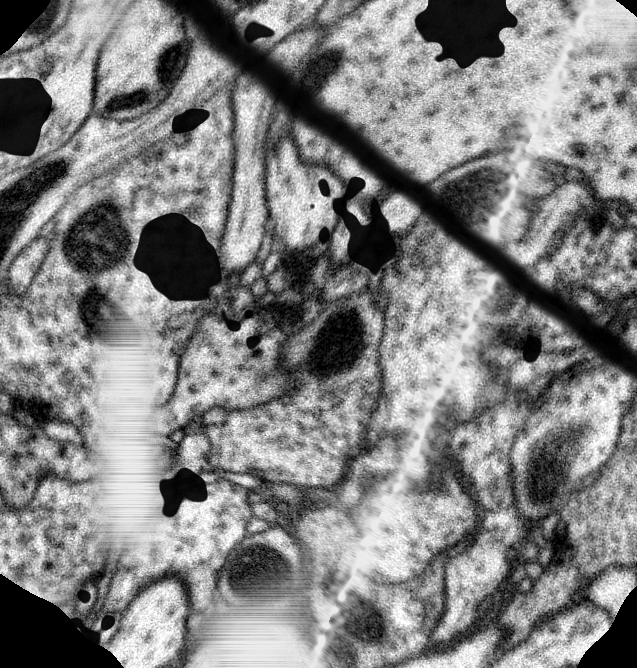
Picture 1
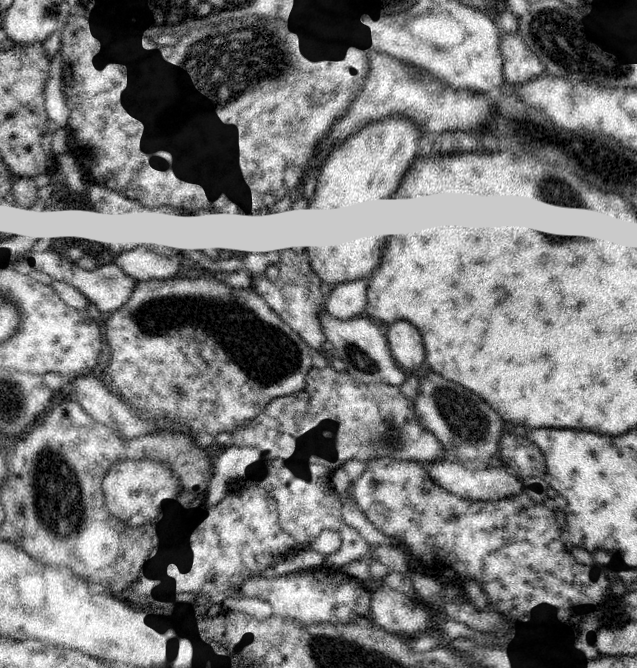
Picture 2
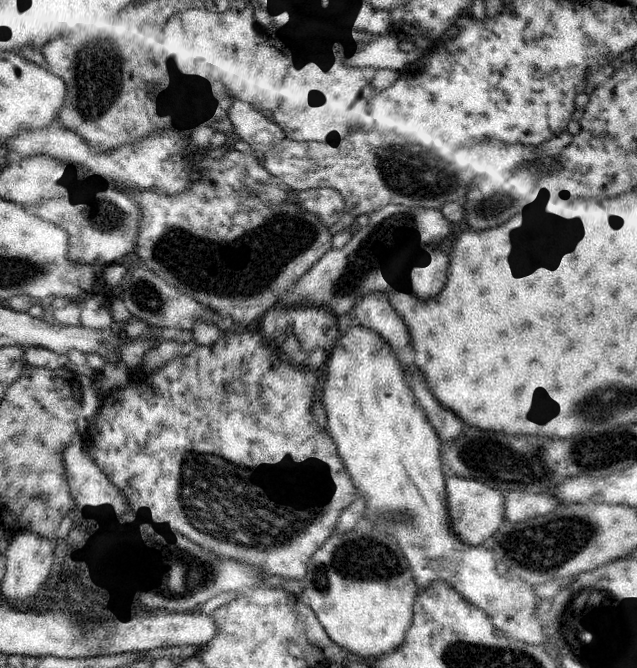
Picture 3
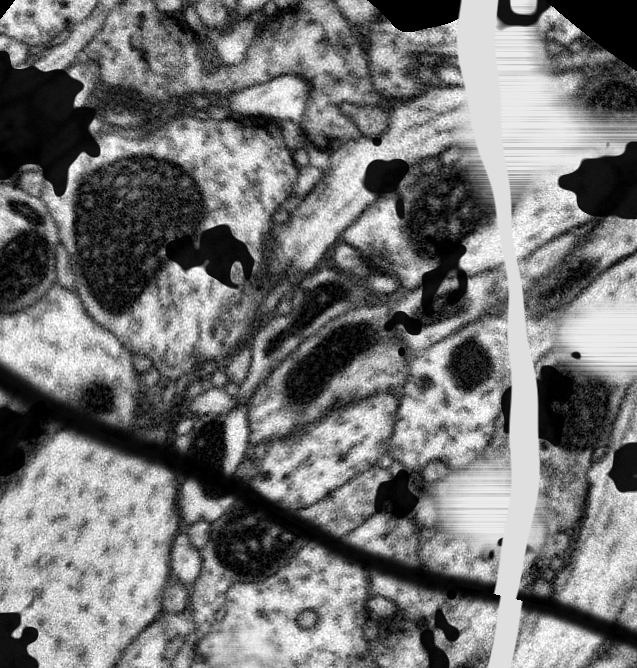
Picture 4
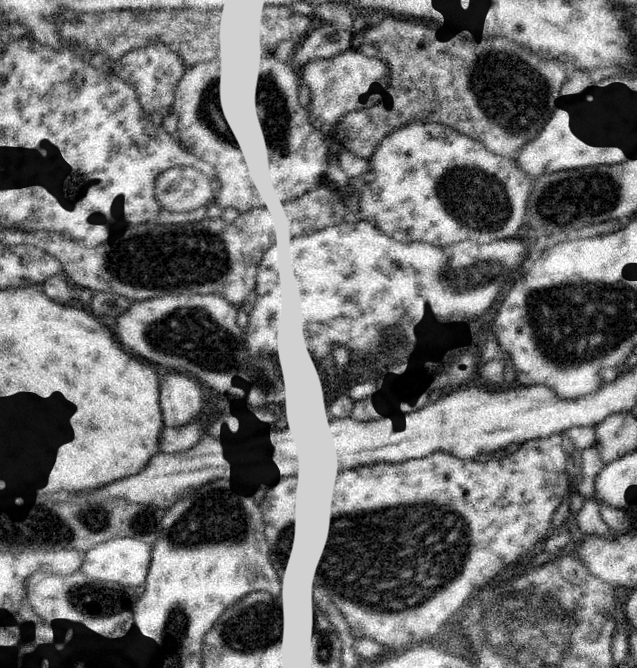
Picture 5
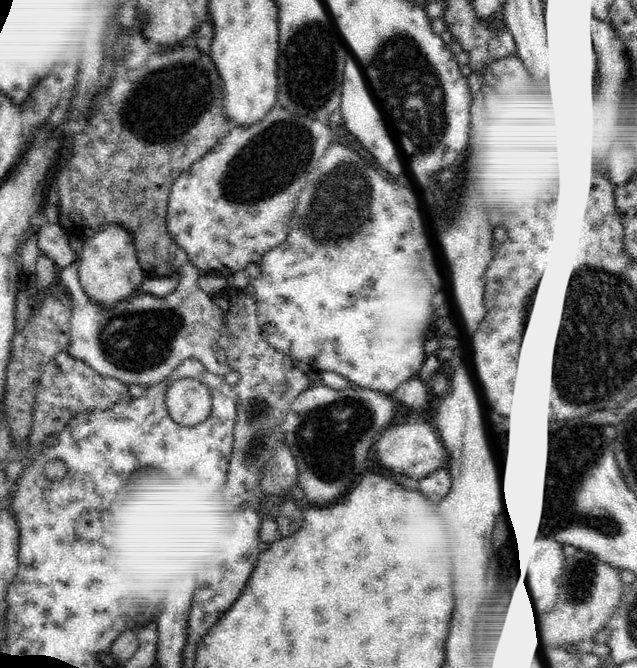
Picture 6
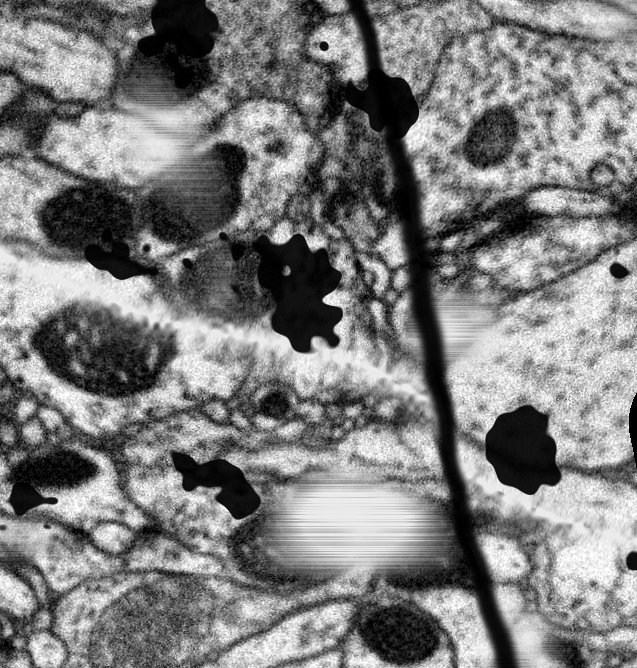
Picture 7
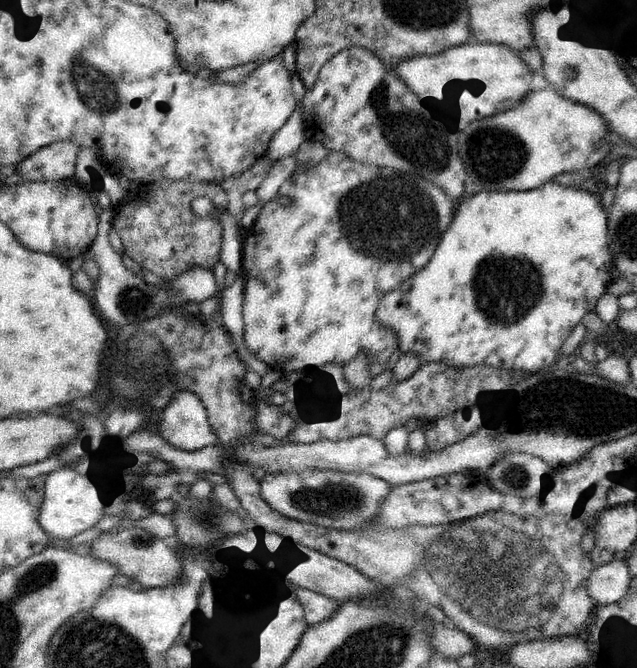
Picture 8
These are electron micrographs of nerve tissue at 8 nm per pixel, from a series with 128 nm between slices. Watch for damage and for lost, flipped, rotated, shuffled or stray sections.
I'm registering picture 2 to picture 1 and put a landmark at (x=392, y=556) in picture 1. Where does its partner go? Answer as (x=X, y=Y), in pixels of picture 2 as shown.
(x=135, y=494)

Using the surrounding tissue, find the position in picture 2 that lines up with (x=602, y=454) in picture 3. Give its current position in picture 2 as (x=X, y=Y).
(x=599, y=157)

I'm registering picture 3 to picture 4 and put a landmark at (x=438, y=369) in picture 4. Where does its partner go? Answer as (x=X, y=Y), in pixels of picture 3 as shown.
(x=164, y=179)

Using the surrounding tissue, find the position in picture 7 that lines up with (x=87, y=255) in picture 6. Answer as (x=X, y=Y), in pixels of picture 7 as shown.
(x=328, y=24)

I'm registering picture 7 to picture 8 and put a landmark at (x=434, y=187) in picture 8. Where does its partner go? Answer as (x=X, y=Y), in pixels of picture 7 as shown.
(x=195, y=248)

